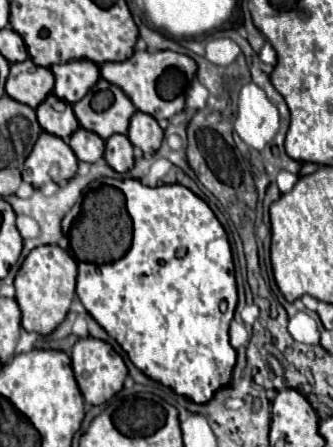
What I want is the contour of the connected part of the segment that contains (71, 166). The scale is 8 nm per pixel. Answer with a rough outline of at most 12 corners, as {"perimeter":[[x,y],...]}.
{"perimeter":[[41,133],[21,175],[33,187],[69,181],[77,157],[61,139]]}

